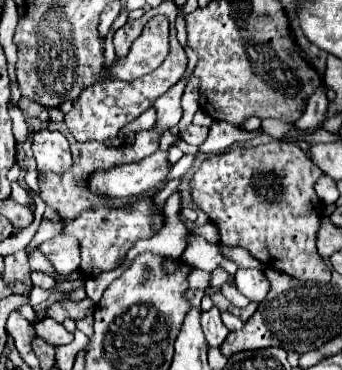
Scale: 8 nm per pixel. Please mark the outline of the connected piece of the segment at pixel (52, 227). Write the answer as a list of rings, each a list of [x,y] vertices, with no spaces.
[[[42,218],[40,226],[31,240],[29,245],[25,248],[27,254],[31,253],[34,249],[38,249],[38,247],[42,244],[42,242],[51,239],[57,234],[61,234],[63,232],[63,223],[58,220],[56,222],[51,222],[47,219]]]

